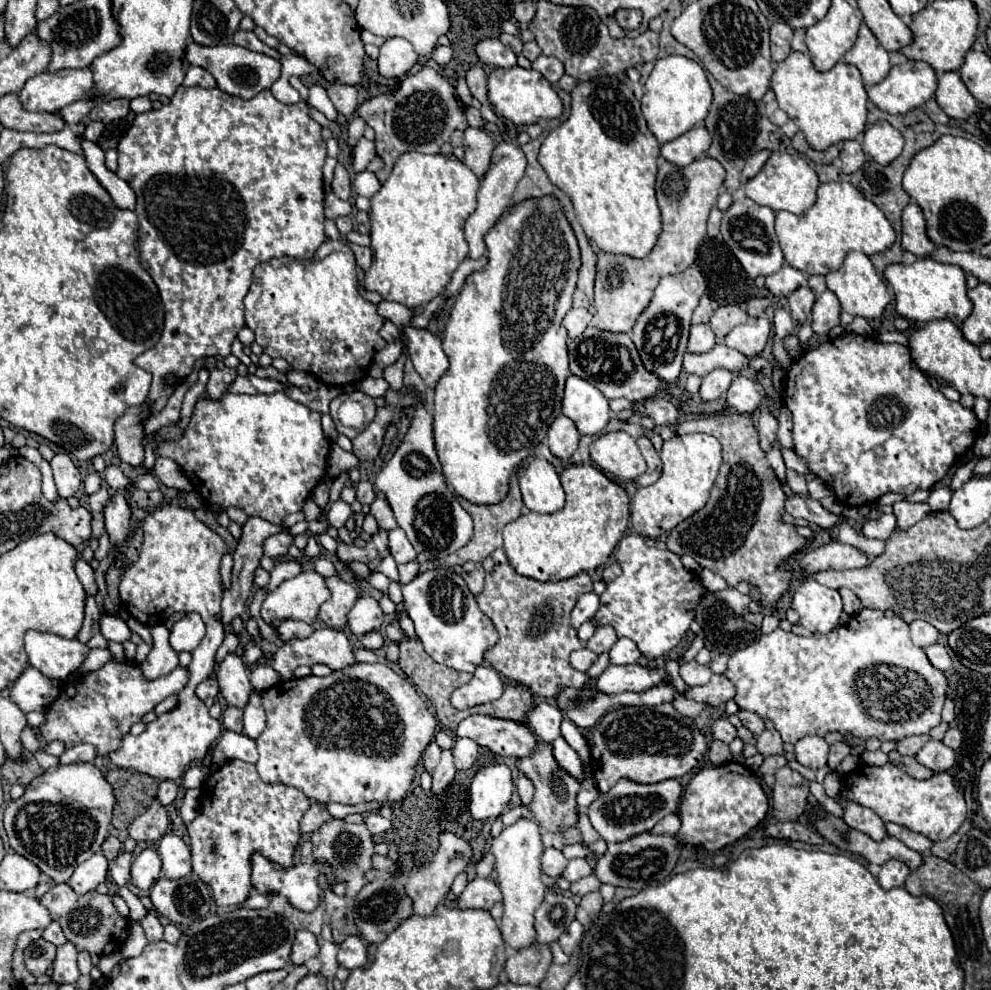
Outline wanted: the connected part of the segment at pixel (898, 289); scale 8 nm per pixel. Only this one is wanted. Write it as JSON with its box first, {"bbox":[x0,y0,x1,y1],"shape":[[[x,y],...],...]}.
{"bbox":[884,257,972,321],"shape":[[[930,257],[916,259],[912,265],[894,263],[884,269],[884,277],[894,289],[896,311],[912,321],[934,321],[934,319],[958,319],[964,321],[972,313],[972,301],[966,297],[966,277],[958,265],[936,263]]]}

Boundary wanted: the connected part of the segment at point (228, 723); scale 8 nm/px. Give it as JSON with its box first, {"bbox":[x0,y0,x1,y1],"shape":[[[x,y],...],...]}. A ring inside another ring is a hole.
{"bbox":[222,707,242,733],"shape":[[[226,707],[224,715],[222,715],[222,725],[224,725],[224,729],[228,729],[228,731],[242,733],[242,709]]]}

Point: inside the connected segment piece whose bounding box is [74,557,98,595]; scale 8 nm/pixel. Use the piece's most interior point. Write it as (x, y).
(83, 570)

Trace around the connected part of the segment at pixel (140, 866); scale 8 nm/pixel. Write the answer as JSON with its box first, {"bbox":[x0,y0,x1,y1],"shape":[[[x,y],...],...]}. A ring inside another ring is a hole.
{"bbox":[130,849,162,891],"shape":[[[144,849],[134,857],[130,883],[138,889],[148,891],[160,879],[160,869],[162,869],[162,863],[158,853],[154,849]]]}

